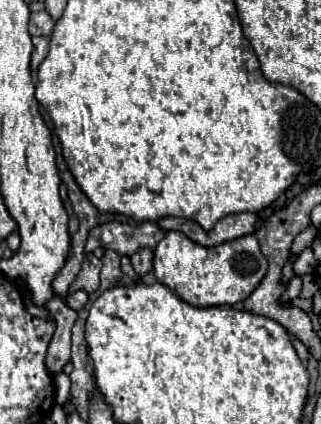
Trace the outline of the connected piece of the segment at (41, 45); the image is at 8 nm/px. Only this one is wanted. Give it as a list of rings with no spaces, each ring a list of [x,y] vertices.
[[[34,36],[32,38],[32,44],[34,44],[34,50],[32,50],[32,62],[30,62],[30,68],[32,70],[38,70],[40,62],[46,58],[48,54],[48,38],[46,36]]]

